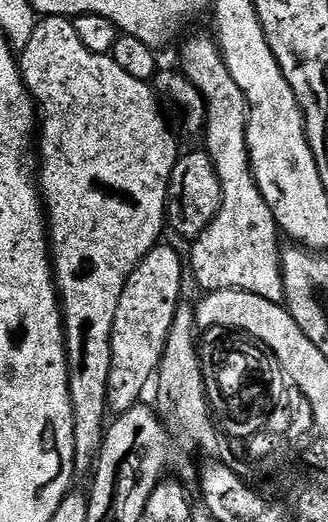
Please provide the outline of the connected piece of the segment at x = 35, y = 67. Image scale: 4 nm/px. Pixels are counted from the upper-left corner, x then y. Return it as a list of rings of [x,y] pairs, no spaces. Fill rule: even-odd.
[[[46,16],[37,23],[32,38],[26,47],[20,50],[20,73],[26,89],[30,91],[37,109],[40,111],[40,137],[36,142],[36,154],[42,157],[42,170],[40,166],[40,193],[42,205],[46,211],[48,223],[48,241],[52,251],[52,265],[54,280],[58,283],[60,305],[62,307],[62,324],[66,328],[66,355],[70,365],[70,379],[68,388],[72,396],[72,420],[74,421],[74,469],[79,475],[89,475],[98,464],[98,454],[106,439],[108,429],[108,372],[112,368],[112,324],[116,324],[116,307],[120,305],[120,292],[124,292],[124,284],[128,284],[128,276],[152,252],[154,246],[159,245],[162,226],[167,225],[166,216],[166,189],[172,176],[172,168],[180,157],[179,143],[176,135],[170,128],[169,121],[154,92],[150,82],[136,80],[136,76],[128,76],[120,64],[110,54],[93,54],[84,48],[80,36],[76,36],[73,21],[66,16]]]

